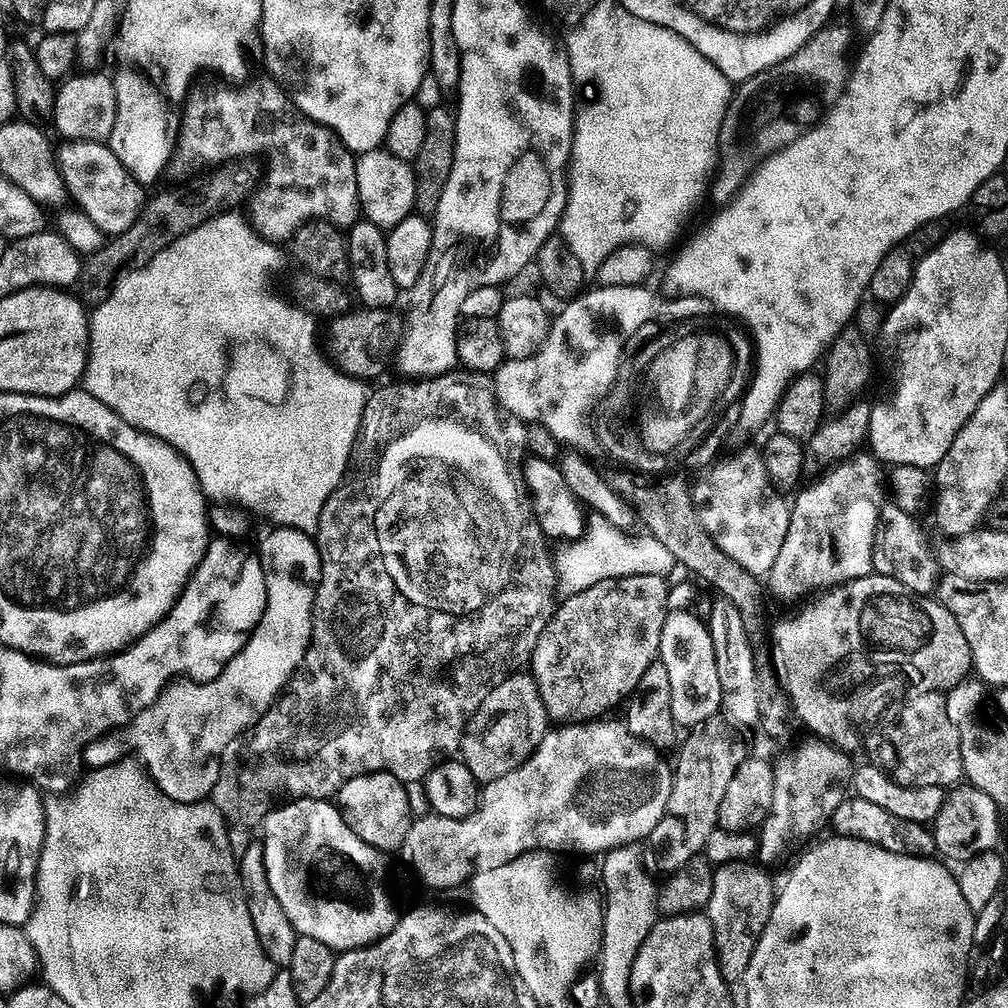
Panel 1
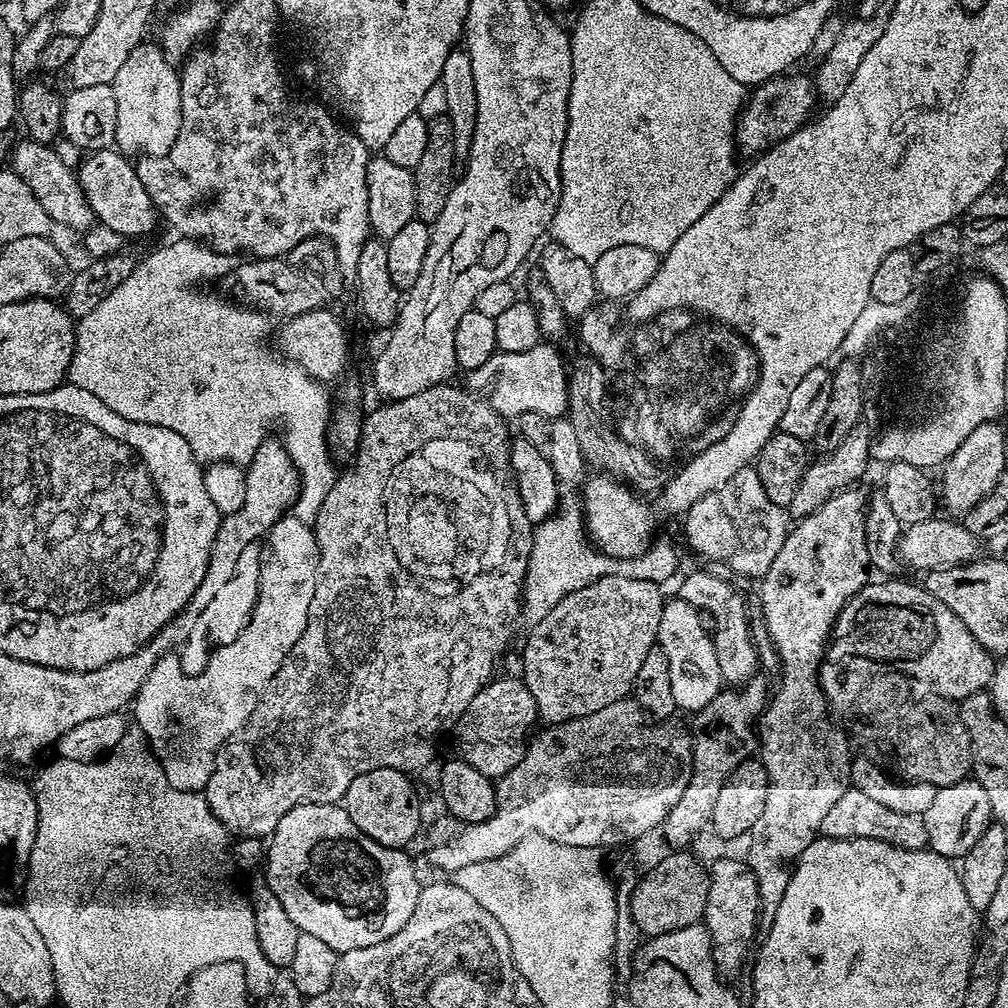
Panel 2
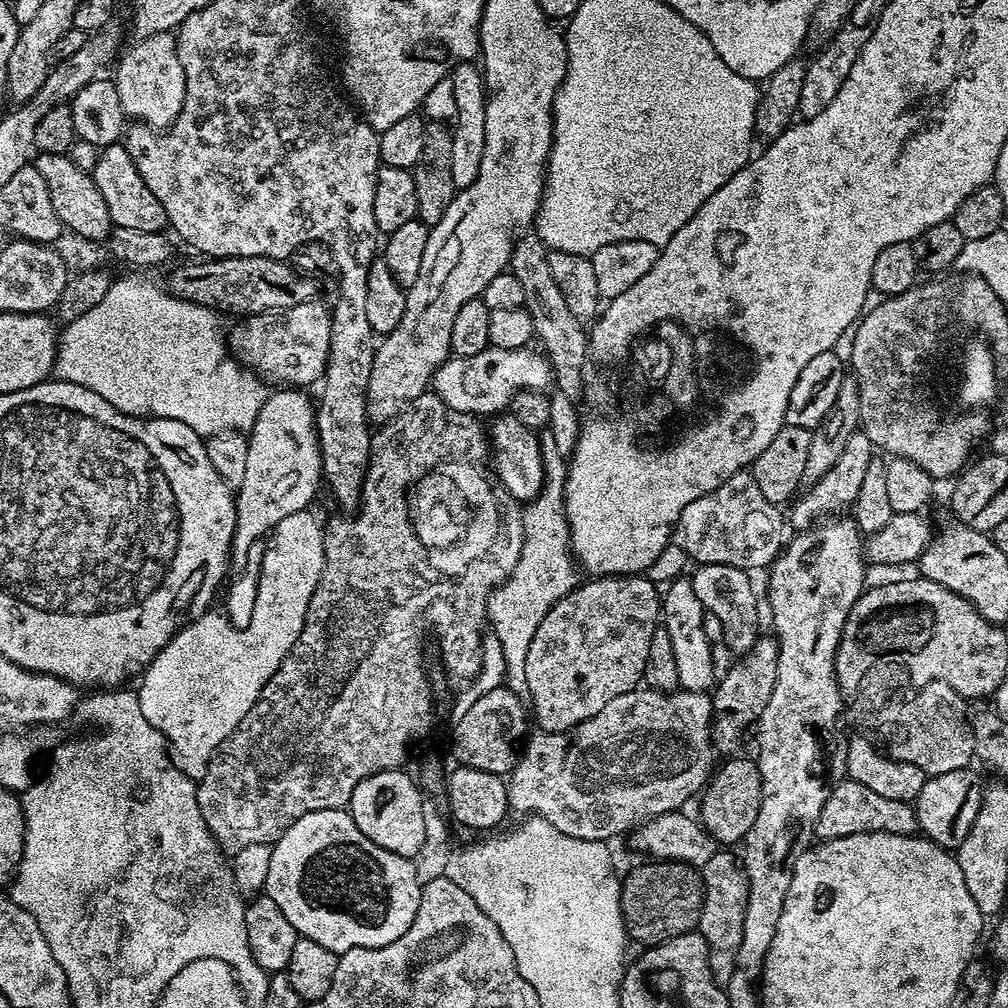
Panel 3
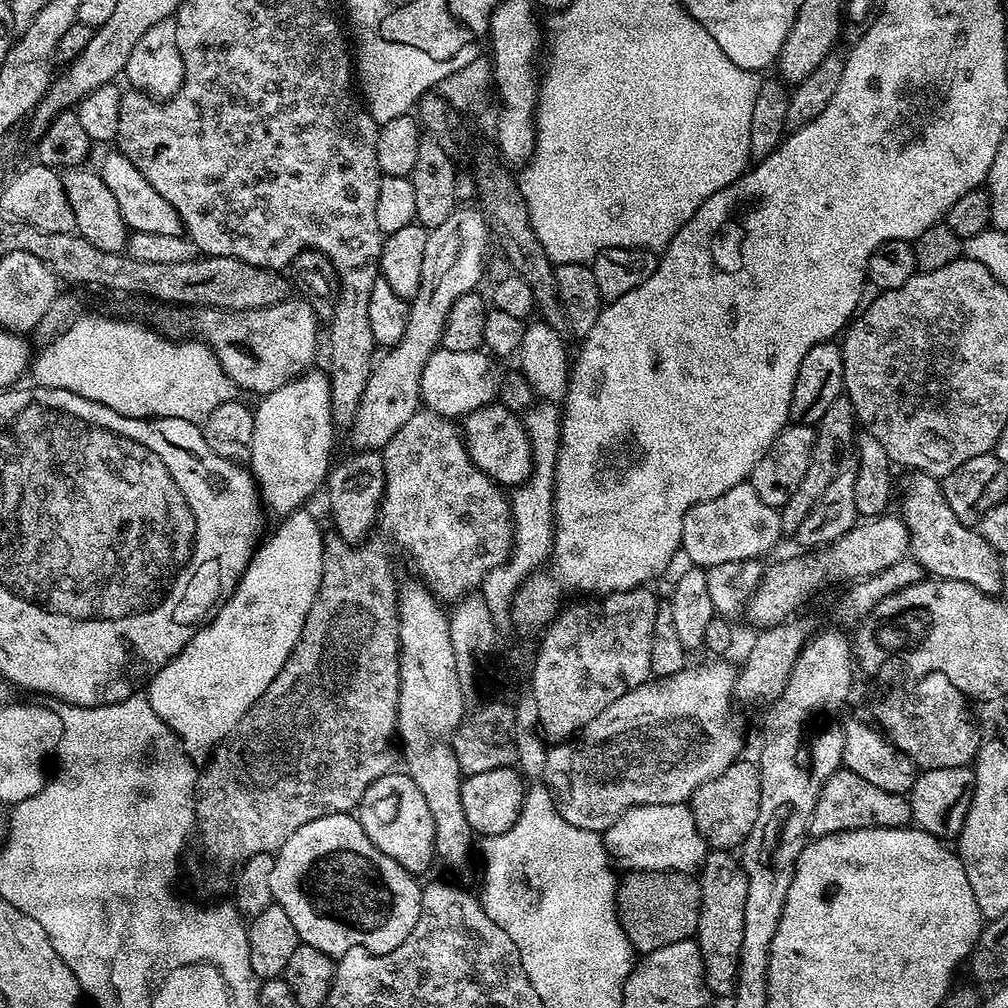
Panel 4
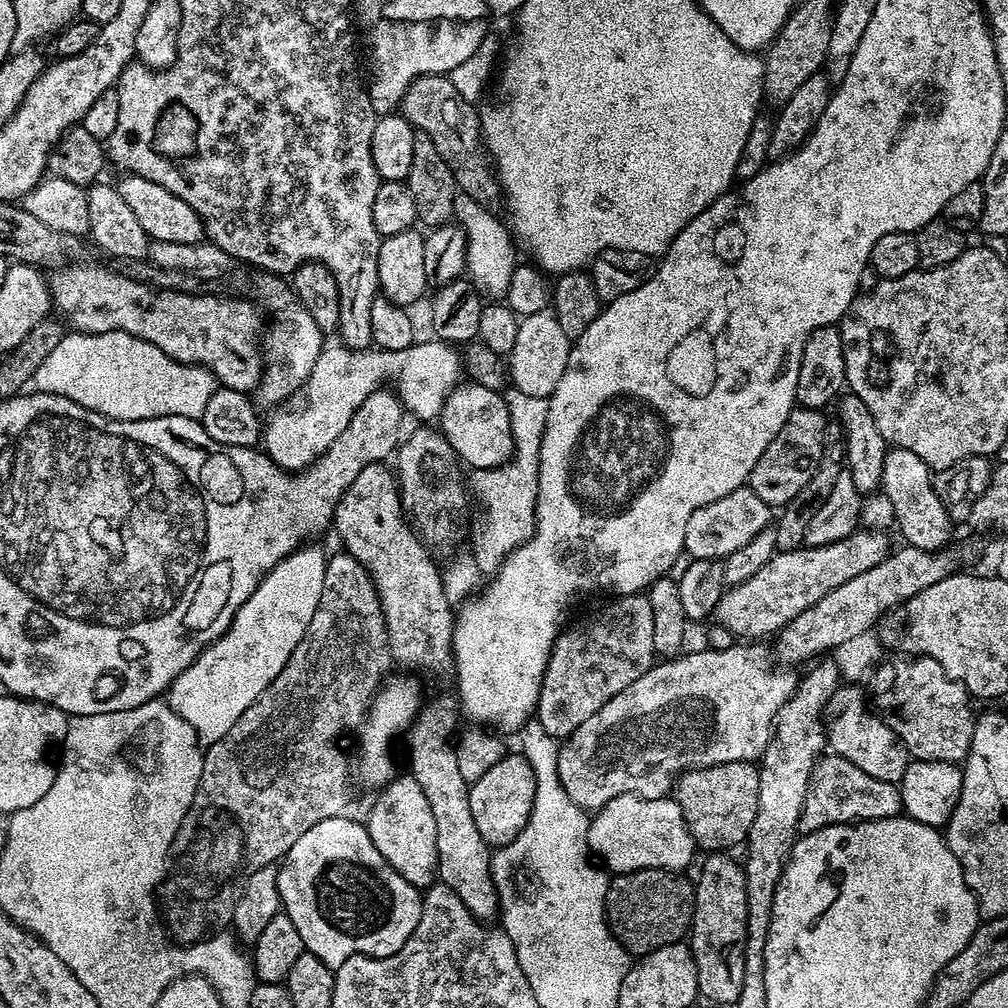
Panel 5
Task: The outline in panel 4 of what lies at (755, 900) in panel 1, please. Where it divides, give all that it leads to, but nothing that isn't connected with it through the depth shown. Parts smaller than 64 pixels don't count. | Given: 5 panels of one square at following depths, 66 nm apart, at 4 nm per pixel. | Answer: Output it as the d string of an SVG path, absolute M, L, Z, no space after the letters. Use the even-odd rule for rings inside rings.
M731 851L707 853L698 871L701 908L694 935L704 963L704 983L713 997L731 997L736 989L738 958L742 950L742 918L746 914L746 874L744 866Z

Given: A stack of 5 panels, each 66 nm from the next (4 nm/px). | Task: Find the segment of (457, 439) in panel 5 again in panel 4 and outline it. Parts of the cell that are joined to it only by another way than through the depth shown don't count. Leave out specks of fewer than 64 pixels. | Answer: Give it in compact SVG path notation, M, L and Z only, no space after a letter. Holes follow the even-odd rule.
M493 402L468 413L462 420L462 435L472 461L497 484L519 486L528 479L532 472L530 438L523 419L504 404Z

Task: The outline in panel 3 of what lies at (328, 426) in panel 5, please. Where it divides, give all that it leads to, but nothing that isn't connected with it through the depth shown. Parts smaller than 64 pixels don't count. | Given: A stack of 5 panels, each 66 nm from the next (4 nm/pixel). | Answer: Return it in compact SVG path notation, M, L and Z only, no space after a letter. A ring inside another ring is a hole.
M490 346L478 354L470 354L469 356L449 355L448 359L440 365L435 376L433 376L431 387L434 389L436 396L442 398L442 402L446 402L446 406L450 406L454 410L468 412L471 416L477 418L485 418L484 416L488 416L487 418L495 417L509 407L512 396L518 394L519 391L528 389L544 392L547 389L547 384L551 385L553 383L554 377L551 364L539 351L537 351L538 353L532 351L531 347L502 350ZM273 391L247 433L243 480L236 492L235 534L230 557L234 570L246 569L254 544L259 545L272 528L282 522L282 518L305 511L320 484L322 488L320 440L316 437L314 404L300 392L303 391Z

